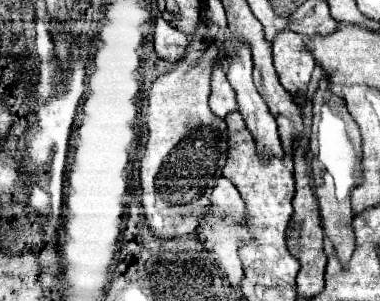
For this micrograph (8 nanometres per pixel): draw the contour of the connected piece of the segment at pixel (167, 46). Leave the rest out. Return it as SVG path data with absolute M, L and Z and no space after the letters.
M159 16L155 24L155 50L159 58L175 64L179 62L179 58L187 54L187 48L189 48L189 38L183 32L167 26L167 22Z

